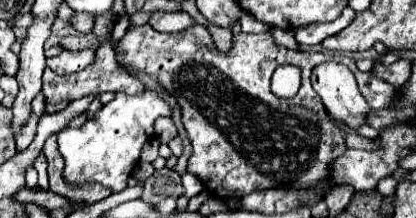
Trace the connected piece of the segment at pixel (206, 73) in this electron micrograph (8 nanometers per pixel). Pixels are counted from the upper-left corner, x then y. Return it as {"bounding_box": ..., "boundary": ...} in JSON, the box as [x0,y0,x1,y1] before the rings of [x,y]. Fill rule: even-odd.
{"bounding_box":[113,23,395,201],"boundary":[[[145,23],[145,25],[129,25],[125,35],[113,43],[113,51],[119,67],[131,73],[145,73],[147,77],[159,81],[159,85],[169,95],[175,93],[177,103],[183,111],[183,125],[193,147],[193,155],[189,157],[187,171],[191,171],[195,177],[203,181],[211,197],[225,199],[225,201],[233,197],[239,199],[255,189],[269,189],[269,187],[287,187],[287,189],[323,187],[323,179],[327,179],[327,163],[331,163],[331,159],[335,159],[339,151],[345,151],[345,139],[343,139],[345,133],[333,125],[319,95],[315,95],[313,91],[309,77],[315,65],[323,61],[339,61],[347,65],[357,79],[361,95],[375,109],[389,107],[391,99],[395,97],[395,85],[389,85],[387,81],[377,79],[371,73],[361,73],[351,57],[339,53],[325,55],[313,51],[291,51],[287,47],[277,45],[271,33],[263,33],[263,35],[239,33],[233,37],[233,49],[227,55],[223,55],[217,51],[211,35],[207,35],[207,29],[203,25],[195,25],[191,27],[191,31],[183,31],[183,33],[161,33],[155,31],[149,23]],[[283,63],[299,65],[303,71],[299,93],[291,99],[281,99],[273,95],[269,89],[271,73],[275,71],[277,65]]]}

